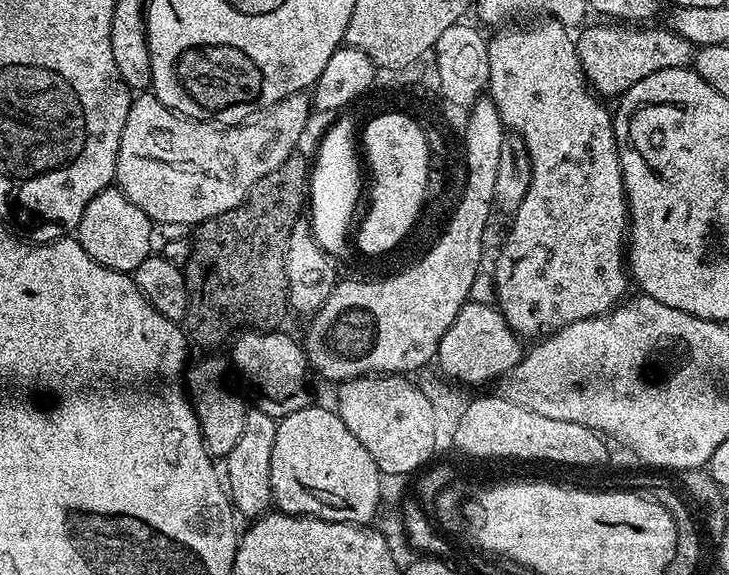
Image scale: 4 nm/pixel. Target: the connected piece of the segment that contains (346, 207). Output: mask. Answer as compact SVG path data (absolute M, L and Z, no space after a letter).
M348 114L337 117L318 147L310 172L308 199L308 221L315 240L336 260L342 260L348 257L350 252L352 253L352 240L349 234L362 192L363 174L362 160L357 146L358 124L356 128L355 120L344 115Z

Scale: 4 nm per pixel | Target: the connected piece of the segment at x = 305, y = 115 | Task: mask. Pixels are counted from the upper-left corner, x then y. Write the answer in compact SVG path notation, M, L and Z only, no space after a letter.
M295 92L282 102L275 104L273 108L259 113L255 118L243 124L221 126L206 120L191 120L189 116L179 116L174 110L162 106L162 102L158 102L158 98L154 95L137 95L130 106L130 114L126 114L126 126L122 126L122 142L118 146L115 187L124 192L126 198L130 198L130 202L134 202L134 206L138 206L138 210L145 212L157 225L189 224L189 226L195 226L201 224L203 220L214 218L218 214L226 214L226 210L234 210L234 206L238 206L247 198L248 191L258 181L266 178L266 174L270 174L270 170L278 170L278 166L282 166L282 162L286 162L286 158L294 155L298 148L298 138L301 137L301 131L305 129L306 120L310 118L313 109L314 105L311 99L304 92Z

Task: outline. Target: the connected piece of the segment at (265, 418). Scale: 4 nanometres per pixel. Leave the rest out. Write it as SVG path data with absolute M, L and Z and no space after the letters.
M252 406L246 414L246 426L242 426L242 434L234 450L222 464L222 476L226 481L226 491L231 499L232 507L241 517L255 518L265 515L273 507L272 487L270 486L270 454L274 450L274 434L277 417L262 414Z

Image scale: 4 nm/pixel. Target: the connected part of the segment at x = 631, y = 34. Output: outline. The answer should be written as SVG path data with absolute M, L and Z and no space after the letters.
M587 25L575 39L584 76L588 79L589 87L601 97L619 97L630 86L658 70L685 68L695 61L696 46L669 28L661 26L640 30L638 26L613 25Z

